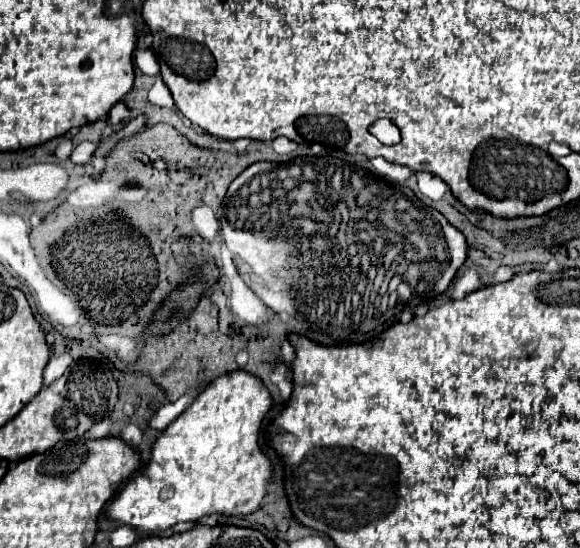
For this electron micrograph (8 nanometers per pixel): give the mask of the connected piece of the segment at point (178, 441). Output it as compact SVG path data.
M235 370L215 378L195 398L195 402L175 422L167 426L165 434L155 440L149 464L141 468L119 492L119 496L109 506L107 516L133 526L137 532L153 532L171 528L177 522L199 520L213 512L239 516L259 510L275 472L273 460L267 458L257 444L261 420L267 416L271 406L273 398L261 378L245 370Z

